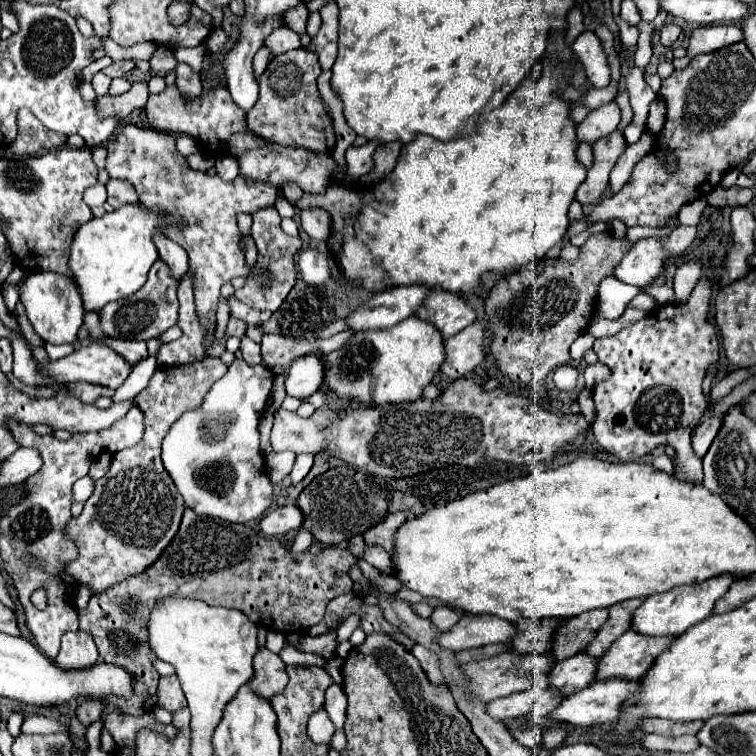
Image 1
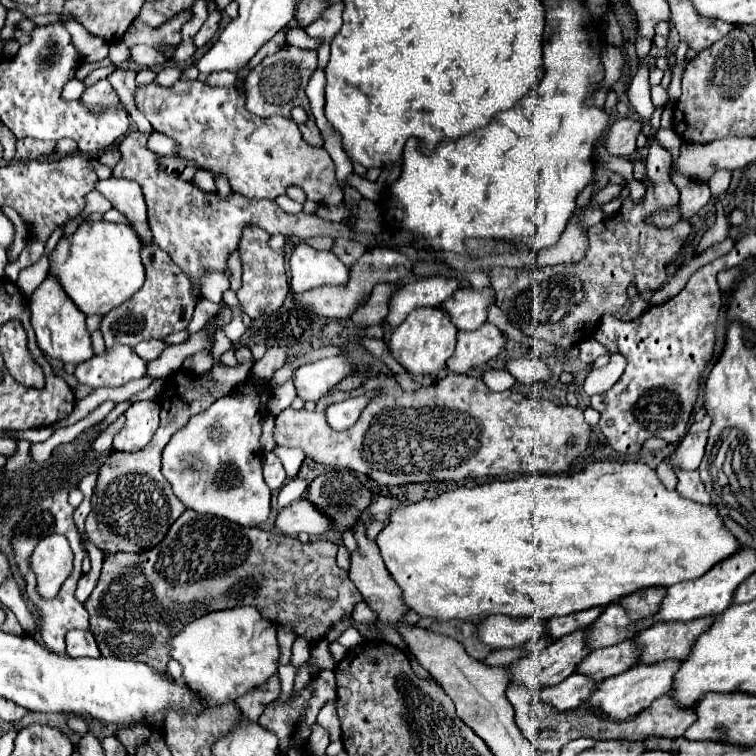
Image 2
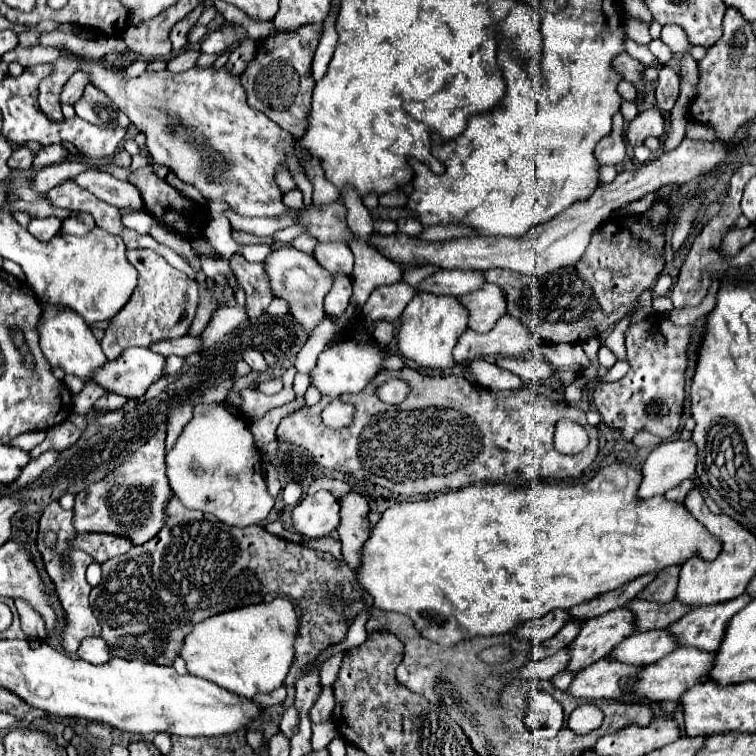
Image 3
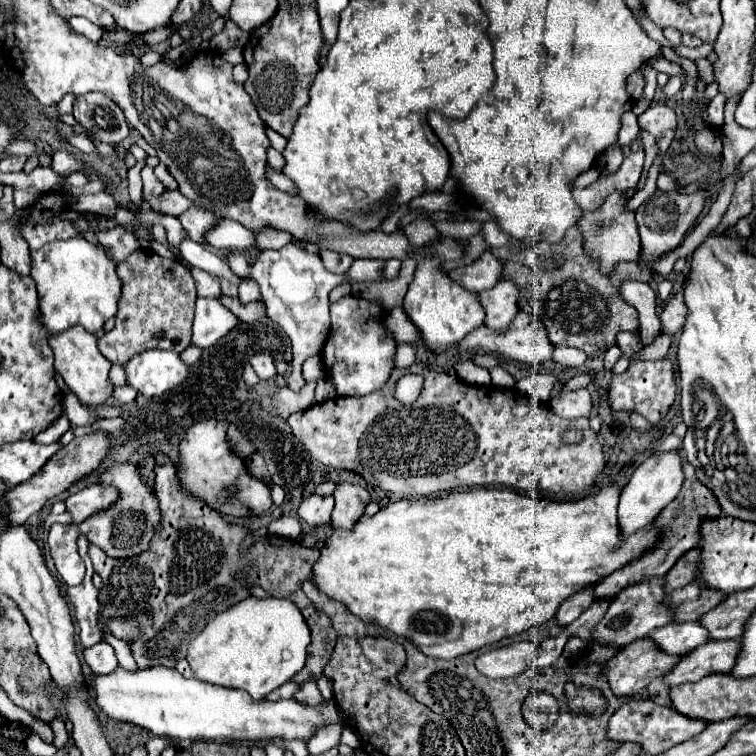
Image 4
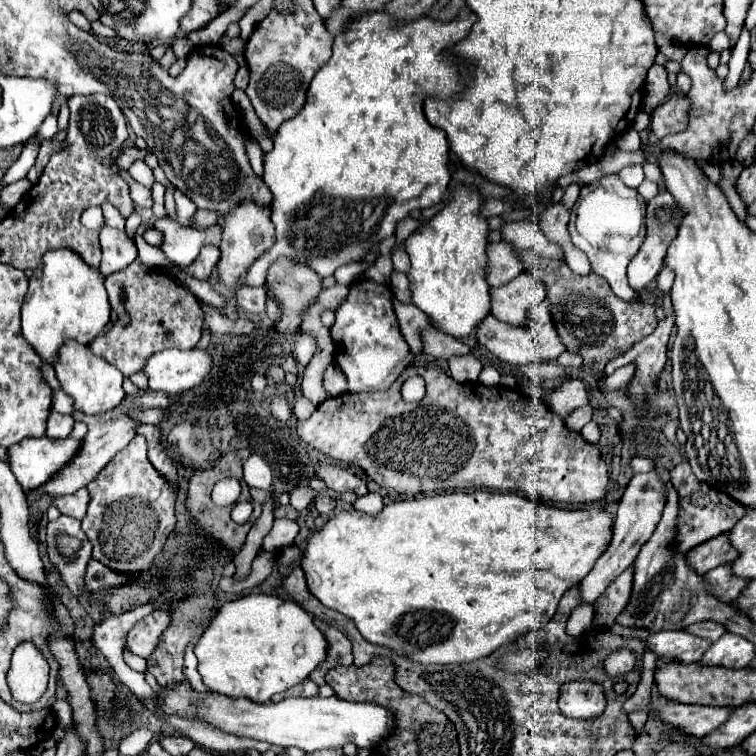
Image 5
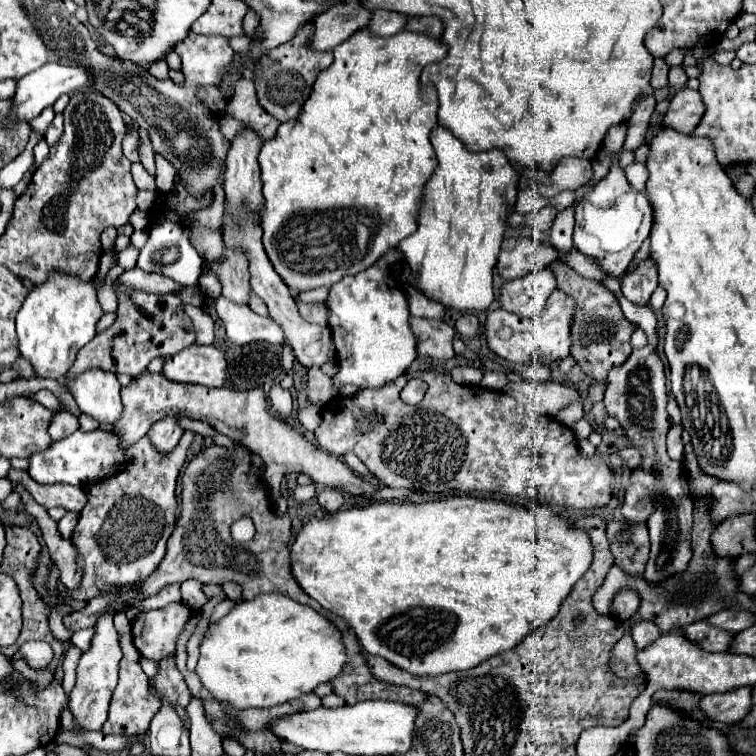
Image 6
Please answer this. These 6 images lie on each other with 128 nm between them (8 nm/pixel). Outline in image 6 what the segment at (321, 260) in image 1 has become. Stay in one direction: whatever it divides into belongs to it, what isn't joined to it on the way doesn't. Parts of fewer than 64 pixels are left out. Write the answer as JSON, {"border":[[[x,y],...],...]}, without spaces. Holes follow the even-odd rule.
{"border":[[[390,250],[386,252],[372,268],[366,268],[364,272],[356,276],[344,276],[344,280],[336,282],[328,294],[328,322],[332,326],[332,336],[336,344],[336,360],[340,366],[340,372],[334,376],[334,384],[352,384],[360,390],[364,388],[380,388],[398,376],[402,376],[410,364],[416,358],[416,338],[408,324],[408,302],[399,284],[393,276],[390,276],[390,266],[402,260],[400,252]]]}

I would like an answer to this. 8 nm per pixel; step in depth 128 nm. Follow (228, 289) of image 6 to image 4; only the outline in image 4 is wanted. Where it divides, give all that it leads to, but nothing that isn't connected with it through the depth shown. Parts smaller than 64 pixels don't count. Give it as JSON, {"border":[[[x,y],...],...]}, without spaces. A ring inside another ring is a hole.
{"border":[[[264,228],[264,232],[258,232],[258,244],[256,248],[266,250],[266,248],[282,248],[286,244],[294,244],[294,238],[288,232],[278,232],[272,228]]]}

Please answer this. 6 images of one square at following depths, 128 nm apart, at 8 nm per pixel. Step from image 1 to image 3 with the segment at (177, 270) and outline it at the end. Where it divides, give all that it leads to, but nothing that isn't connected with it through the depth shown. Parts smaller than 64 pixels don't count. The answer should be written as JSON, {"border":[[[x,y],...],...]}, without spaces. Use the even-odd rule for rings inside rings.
{"border":[[[94,170],[78,174],[74,180],[82,188],[86,188],[94,196],[98,196],[100,200],[108,202],[110,206],[126,208],[126,210],[142,210],[144,208],[140,190],[134,184],[126,182],[126,180],[118,180],[110,174],[94,172]]]}

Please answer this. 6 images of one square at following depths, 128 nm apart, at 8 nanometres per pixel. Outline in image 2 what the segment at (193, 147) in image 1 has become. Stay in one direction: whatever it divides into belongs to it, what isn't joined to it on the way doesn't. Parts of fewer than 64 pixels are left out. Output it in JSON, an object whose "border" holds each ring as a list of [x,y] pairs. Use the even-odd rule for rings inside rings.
{"border":[[[152,132],[150,140],[148,140],[148,148],[162,156],[176,156],[176,142],[168,136],[158,134],[158,132]]]}

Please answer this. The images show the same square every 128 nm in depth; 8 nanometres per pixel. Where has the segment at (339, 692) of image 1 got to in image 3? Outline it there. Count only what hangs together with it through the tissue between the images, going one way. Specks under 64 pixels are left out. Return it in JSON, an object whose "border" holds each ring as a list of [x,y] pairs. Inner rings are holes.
{"border":[[[324,722],[324,724],[312,726],[312,750],[326,748],[336,738],[336,734],[338,732],[336,732],[332,722]]]}

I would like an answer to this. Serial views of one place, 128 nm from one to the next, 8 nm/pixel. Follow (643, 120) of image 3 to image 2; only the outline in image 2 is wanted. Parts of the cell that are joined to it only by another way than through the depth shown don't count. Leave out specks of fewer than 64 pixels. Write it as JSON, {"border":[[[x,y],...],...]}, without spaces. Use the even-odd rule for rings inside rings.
{"border":[[[620,118],[608,126],[606,136],[602,138],[604,148],[612,156],[630,156],[636,150],[636,136],[642,130],[642,124],[632,118]]]}

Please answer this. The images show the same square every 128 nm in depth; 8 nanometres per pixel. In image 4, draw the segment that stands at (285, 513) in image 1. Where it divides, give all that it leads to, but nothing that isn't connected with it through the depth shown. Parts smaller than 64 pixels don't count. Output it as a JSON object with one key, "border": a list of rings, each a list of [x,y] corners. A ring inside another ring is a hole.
{"border":[[[312,494],[310,498],[306,498],[300,508],[298,508],[298,516],[310,524],[310,526],[320,526],[330,522],[330,514],[334,510],[334,498],[332,496],[318,496]]]}

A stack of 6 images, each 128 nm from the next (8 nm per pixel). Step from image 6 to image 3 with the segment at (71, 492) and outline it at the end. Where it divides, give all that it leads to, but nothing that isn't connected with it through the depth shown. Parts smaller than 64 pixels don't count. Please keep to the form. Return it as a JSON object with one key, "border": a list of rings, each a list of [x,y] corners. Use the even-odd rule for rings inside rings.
{"border":[[[160,424],[156,434],[136,452],[128,454],[116,472],[110,472],[104,480],[76,494],[74,526],[78,532],[108,532],[128,536],[134,546],[152,540],[160,532],[166,520],[166,502],[172,498],[164,468],[164,440],[166,424]]]}

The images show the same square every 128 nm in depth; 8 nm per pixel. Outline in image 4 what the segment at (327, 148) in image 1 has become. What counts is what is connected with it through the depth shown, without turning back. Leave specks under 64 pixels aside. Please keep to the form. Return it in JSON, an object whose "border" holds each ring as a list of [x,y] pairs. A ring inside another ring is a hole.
{"border":[[[280,6],[276,16],[250,32],[248,46],[244,46],[244,62],[248,66],[248,80],[244,82],[246,92],[252,98],[260,118],[272,130],[282,136],[292,134],[292,126],[298,120],[300,108],[308,104],[308,90],[316,72],[320,70],[320,48],[324,44],[318,12],[310,6],[300,6],[292,10],[290,6]]]}

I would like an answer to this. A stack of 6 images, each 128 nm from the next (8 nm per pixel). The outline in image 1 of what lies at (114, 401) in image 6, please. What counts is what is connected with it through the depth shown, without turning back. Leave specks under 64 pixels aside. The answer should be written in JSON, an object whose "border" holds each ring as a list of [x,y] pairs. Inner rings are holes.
{"border":[[[98,182],[94,186],[86,189],[84,192],[83,200],[89,206],[103,206],[107,200],[107,192],[105,185]],[[32,272],[18,282],[18,292],[20,302],[26,308],[26,316],[42,340],[50,344],[66,344],[78,340],[76,334],[82,326],[84,308],[76,284],[70,278],[56,272]]]}

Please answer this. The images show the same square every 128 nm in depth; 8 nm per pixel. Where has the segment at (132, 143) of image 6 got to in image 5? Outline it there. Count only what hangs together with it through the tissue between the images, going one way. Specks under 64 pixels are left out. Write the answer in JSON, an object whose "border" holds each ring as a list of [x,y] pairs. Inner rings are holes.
{"border":[[[128,148],[128,150],[124,150],[122,152],[122,156],[116,160],[122,168],[130,168],[136,160],[140,160],[140,158],[144,158],[146,156],[146,150],[134,150],[134,148]]]}

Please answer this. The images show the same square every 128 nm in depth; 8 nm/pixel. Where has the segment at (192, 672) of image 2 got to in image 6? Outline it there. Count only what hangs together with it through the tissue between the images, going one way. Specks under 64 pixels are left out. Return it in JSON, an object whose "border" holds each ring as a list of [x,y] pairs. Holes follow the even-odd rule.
{"border":[[[260,594],[252,600],[242,600],[222,620],[208,628],[200,646],[196,674],[208,692],[212,692],[218,700],[230,702],[234,708],[268,708],[312,692],[318,684],[338,676],[346,662],[348,658],[342,634],[330,620],[308,606],[292,602],[288,596]]]}

